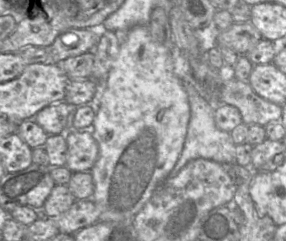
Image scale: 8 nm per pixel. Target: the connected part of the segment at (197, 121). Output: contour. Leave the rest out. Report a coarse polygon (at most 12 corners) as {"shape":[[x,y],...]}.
{"shape":[[190,77],[190,121],[183,150],[168,175],[189,161],[233,164],[236,144],[215,123]]}

